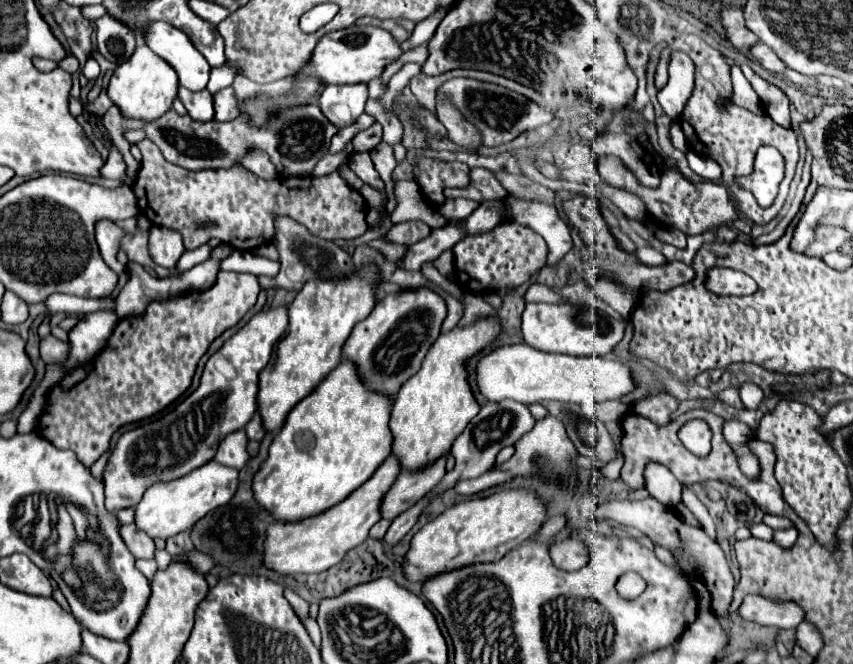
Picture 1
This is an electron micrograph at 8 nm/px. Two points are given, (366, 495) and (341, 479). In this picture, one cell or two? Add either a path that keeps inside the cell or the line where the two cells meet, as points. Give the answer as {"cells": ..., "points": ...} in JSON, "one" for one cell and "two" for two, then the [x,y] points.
{"cells":"two","points":[[333,507],[338,505],[338,503],[344,502],[344,499],[347,499],[356,489],[359,489],[366,481],[369,481],[370,477],[378,470]]}

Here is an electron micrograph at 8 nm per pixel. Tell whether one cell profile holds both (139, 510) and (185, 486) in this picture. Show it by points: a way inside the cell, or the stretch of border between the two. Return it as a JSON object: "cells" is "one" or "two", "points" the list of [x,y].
{"cells":"one","points":[[162,497]]}

